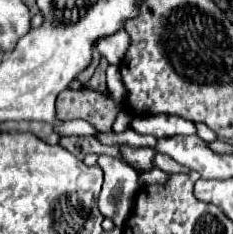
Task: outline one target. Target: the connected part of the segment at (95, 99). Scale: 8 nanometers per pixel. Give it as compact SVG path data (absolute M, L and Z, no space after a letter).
M65 89L59 93L55 109L59 121L87 119L103 133L111 131L119 113L119 105L109 93L91 89Z

